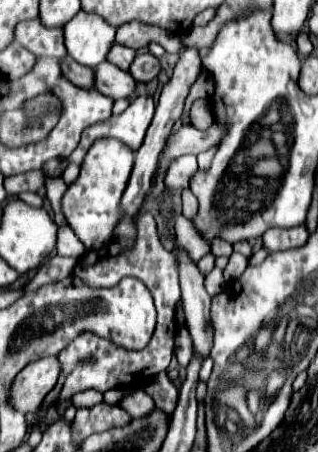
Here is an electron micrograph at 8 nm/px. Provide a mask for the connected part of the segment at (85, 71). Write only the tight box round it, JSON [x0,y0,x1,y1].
[63,57,95,89]

